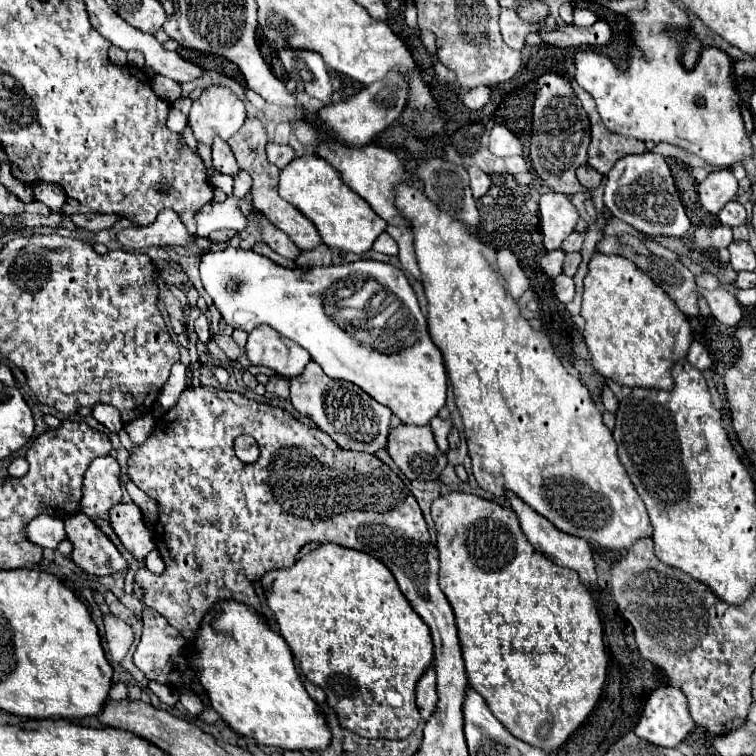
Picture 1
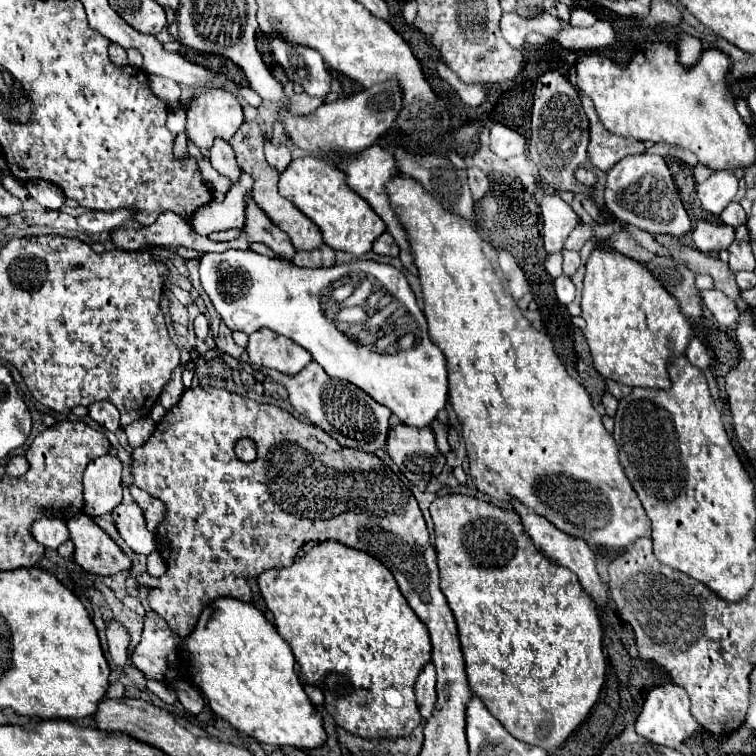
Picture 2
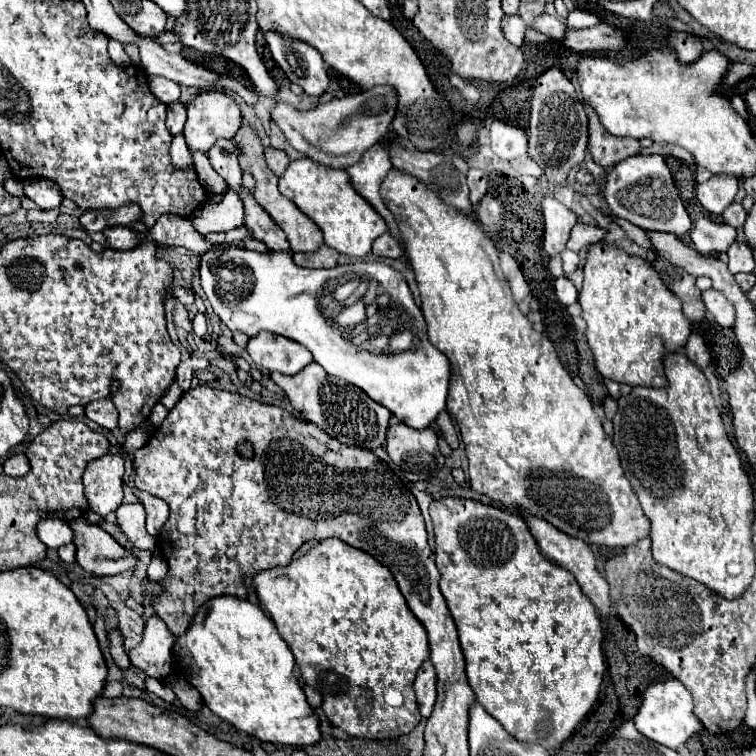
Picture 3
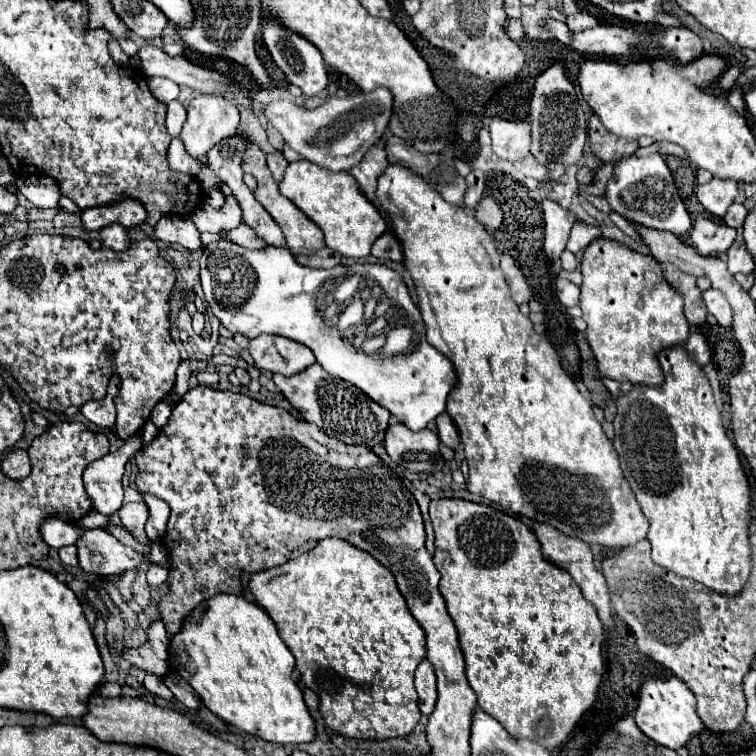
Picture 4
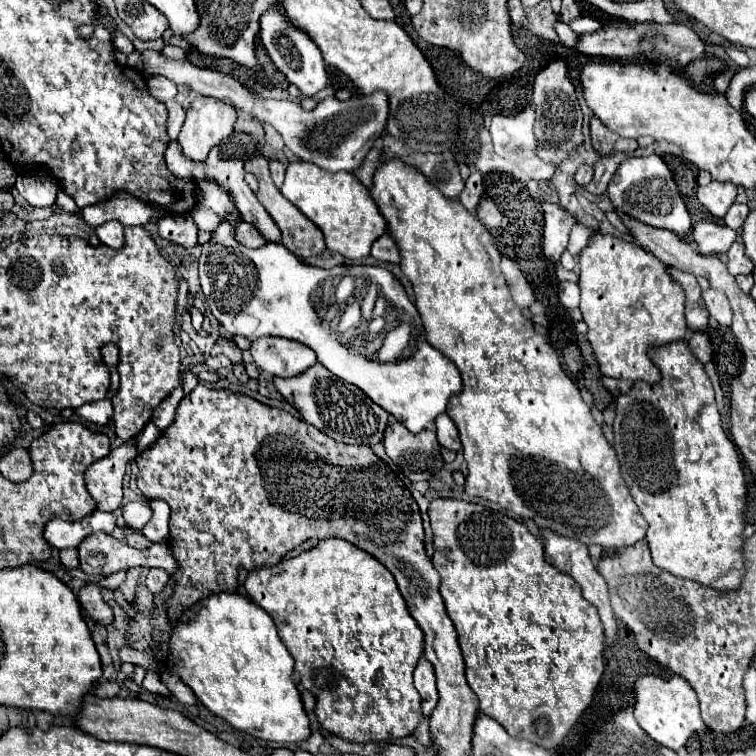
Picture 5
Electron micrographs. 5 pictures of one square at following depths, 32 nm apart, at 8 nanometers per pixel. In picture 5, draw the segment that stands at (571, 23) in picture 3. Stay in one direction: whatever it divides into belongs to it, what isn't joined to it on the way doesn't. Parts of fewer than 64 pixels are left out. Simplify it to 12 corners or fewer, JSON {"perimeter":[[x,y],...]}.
{"perimeter":[[578,18],[570,24],[576,34],[594,32],[600,24],[592,18]]}

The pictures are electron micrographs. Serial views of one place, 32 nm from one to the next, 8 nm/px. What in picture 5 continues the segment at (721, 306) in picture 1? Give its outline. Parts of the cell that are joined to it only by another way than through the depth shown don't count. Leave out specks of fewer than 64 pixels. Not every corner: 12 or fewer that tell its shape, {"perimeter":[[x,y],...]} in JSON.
{"perimeter":[[702,292],[710,316],[720,326],[730,326],[732,308],[724,292]]}

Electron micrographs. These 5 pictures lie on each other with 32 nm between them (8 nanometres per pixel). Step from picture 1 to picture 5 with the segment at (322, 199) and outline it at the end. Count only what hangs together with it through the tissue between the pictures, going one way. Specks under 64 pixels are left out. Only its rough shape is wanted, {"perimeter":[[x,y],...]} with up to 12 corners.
{"perimeter":[[298,160],[280,192],[328,250],[366,258],[386,232],[352,172]]}

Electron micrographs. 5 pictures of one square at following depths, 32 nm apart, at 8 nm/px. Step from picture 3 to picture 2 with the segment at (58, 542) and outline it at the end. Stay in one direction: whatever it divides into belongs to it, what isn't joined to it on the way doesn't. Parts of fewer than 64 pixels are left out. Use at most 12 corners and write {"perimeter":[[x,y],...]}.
{"perimeter":[[40,518],[32,536],[46,548],[58,548],[70,540],[66,522]]}

